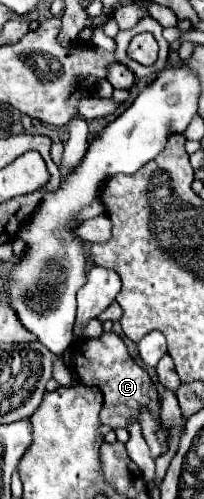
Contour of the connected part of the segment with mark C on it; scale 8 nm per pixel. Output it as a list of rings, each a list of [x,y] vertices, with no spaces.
[[[107,332],[101,338],[93,340],[87,338],[85,342],[77,342],[71,348],[75,348],[75,370],[73,374],[77,378],[83,378],[85,384],[99,386],[103,392],[103,408],[101,408],[101,422],[109,424],[111,428],[127,428],[131,418],[137,418],[139,410],[147,406],[151,414],[155,414],[159,422],[159,398],[157,390],[149,378],[149,374],[135,364],[135,360],[129,356],[123,340],[115,332]]]

